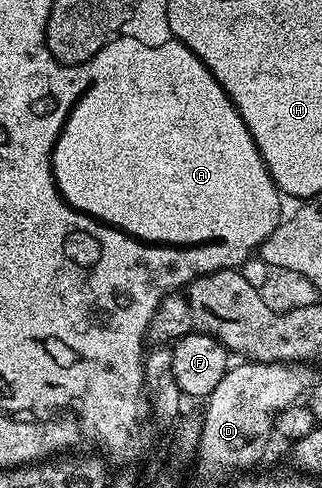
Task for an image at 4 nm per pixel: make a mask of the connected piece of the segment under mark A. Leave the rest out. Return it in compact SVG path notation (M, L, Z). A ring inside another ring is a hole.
M167 39L159 42L157 47L153 43L130 43L125 48L127 52L135 55L135 59L121 59L118 55L106 55L100 59L100 70L98 78L82 95L81 99L74 104L70 115L66 119L58 139L54 143L54 154L52 156L52 170L54 181L58 185L58 191L63 199L75 207L77 211L83 211L85 215L91 215L102 223L124 231L135 239L141 239L143 243L157 243L159 245L173 245L176 247L188 247L195 243L211 243L214 239L220 241L232 241L236 245L246 247L253 244L257 235L255 230L246 231L245 223L254 228L262 228L273 215L276 200L274 200L274 187L268 185L270 171L267 169L262 154L259 153L257 145L252 141L240 113L235 109L234 103L219 87L216 77L200 60L191 55L190 50L177 39ZM154 50L166 55L166 59L157 59ZM146 71L166 71L166 79L174 83L170 88L157 87L154 83L146 83ZM165 111L171 111L174 119L179 123L178 132L175 135L154 135L154 127L150 122L155 119L162 123L166 119Z

